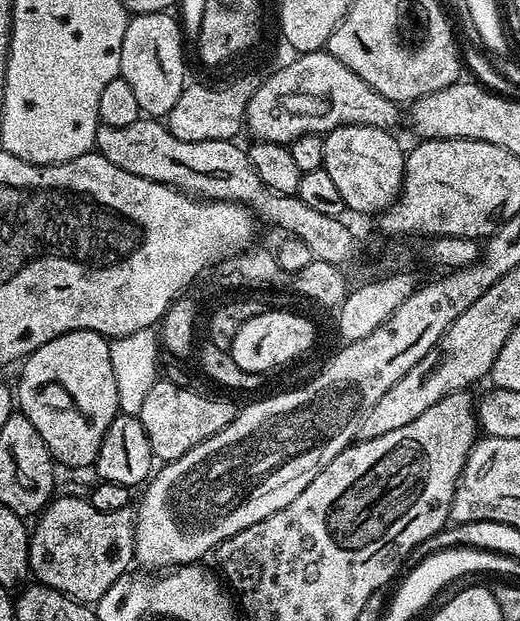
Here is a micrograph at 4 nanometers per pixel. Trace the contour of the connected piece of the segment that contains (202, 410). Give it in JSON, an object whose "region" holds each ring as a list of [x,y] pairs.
{"region":[[[159,379],[151,387],[151,391],[147,391],[147,399],[143,399],[139,416],[143,423],[143,431],[147,431],[153,456],[158,462],[179,459],[187,451],[191,451],[191,447],[211,439],[211,435],[223,431],[227,423],[237,418],[238,406],[233,406],[221,397],[204,397],[194,389]]]}

